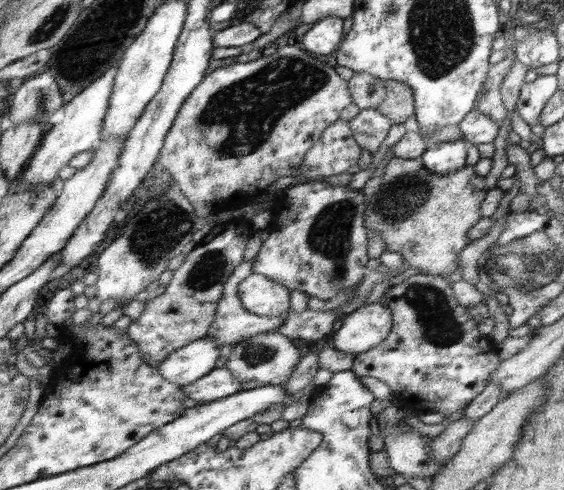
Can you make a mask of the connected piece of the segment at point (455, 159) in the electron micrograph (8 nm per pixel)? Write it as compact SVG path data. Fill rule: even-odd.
M465 139L436 142L431 148L426 149L420 157L422 164L431 173L455 173L466 165L466 145L467 141Z

